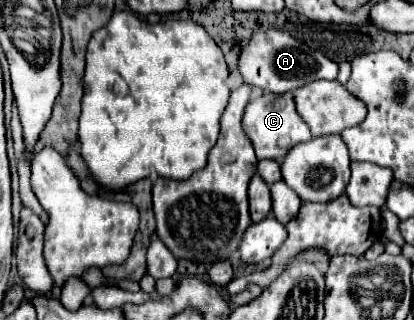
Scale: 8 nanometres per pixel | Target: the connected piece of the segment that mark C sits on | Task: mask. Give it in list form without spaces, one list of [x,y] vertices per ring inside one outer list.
[[[264,92],[260,98],[250,100],[248,106],[246,106],[246,110],[244,110],[242,128],[248,134],[248,138],[252,140],[258,160],[270,158],[270,160],[280,162],[284,156],[274,156],[274,154],[286,154],[296,144],[308,142],[312,138],[310,130],[308,130],[308,124],[298,116],[298,112],[294,108],[292,92],[288,92],[288,94],[270,94],[270,92]]]

